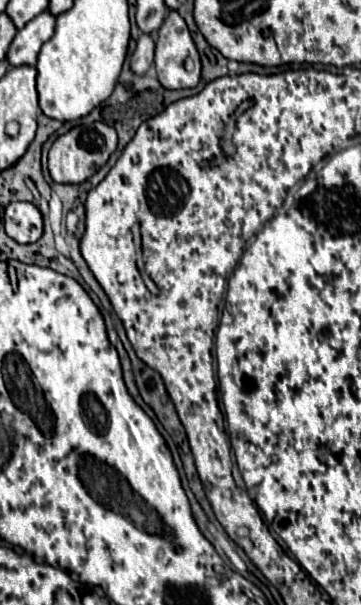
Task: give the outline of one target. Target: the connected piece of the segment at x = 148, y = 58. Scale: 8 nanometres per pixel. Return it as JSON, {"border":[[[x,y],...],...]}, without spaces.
{"border":[[[142,34],[138,38],[138,46],[130,58],[130,68],[134,74],[142,76],[150,70],[152,60],[154,60],[154,40],[150,34]]]}

